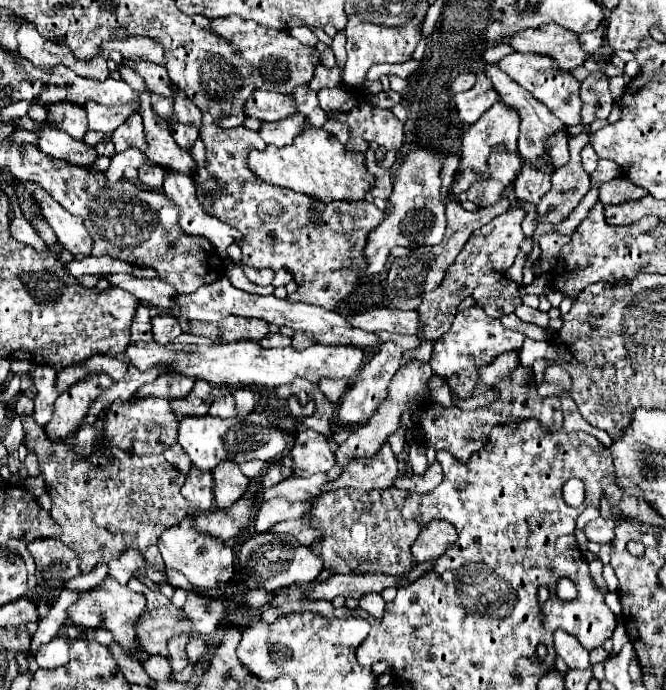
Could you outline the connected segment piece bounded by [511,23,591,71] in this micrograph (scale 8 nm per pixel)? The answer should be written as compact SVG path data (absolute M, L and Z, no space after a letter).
M557 23L519 31L511 37L511 45L521 53L549 55L563 71L573 71L591 57L579 43L577 35Z

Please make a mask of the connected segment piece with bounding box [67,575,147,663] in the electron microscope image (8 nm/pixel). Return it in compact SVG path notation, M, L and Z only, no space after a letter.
M107 575L99 585L95 585L93 589L79 595L79 599L67 609L67 617L73 621L73 625L77 625L81 629L93 629L93 627L109 629L113 633L115 643L119 643L125 649L125 653L135 655L143 663L147 659L147 655L137 655L137 641L133 635L133 627L135 627L137 619L141 617L143 609L145 609L143 593L135 593L129 587L123 587L113 577Z

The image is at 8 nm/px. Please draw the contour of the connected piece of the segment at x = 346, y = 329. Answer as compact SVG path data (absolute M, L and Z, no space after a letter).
M221 275L217 281L199 287L195 293L189 295L177 295L177 305L175 305L175 313L179 313L183 319L187 321L221 321L223 317L229 315L243 315L243 317L259 317L265 319L277 327L287 325L293 331L303 331L303 333L311 333L313 339L321 345L355 345L363 351L373 351L381 345L379 337L373 333L365 333L357 327L353 327L351 323L347 323L341 315L337 315L335 311L325 311L317 305L307 305L307 303L291 303L285 299L277 299L275 295L267 295L267 297L259 297L259 295L249 295L245 291L239 291L237 287L231 285L231 281Z

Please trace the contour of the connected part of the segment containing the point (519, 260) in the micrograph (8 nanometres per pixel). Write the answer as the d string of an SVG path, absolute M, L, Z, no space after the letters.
M519 251L513 265L507 270L506 275L512 279L514 282L522 286L522 279L523 279L523 266L527 261L528 257L523 253L523 251Z

